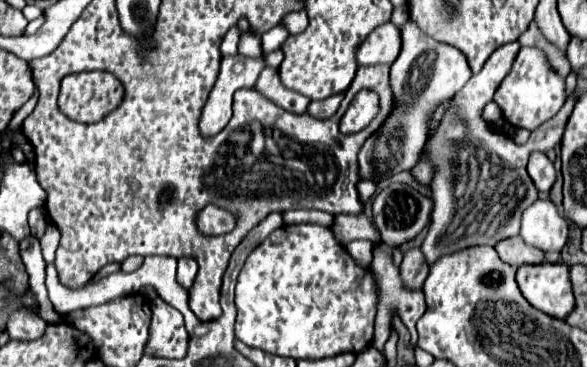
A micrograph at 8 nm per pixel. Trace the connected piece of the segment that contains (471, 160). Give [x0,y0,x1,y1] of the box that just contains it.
[421,22,571,266]

